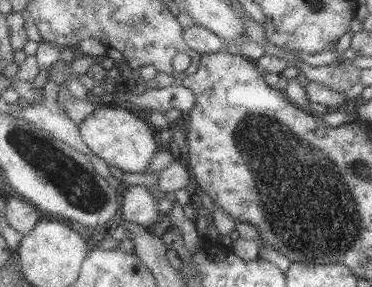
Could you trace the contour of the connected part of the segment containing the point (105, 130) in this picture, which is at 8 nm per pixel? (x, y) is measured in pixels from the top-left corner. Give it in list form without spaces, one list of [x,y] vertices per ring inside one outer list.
[[[97,104],[97,108],[79,123],[84,142],[96,156],[103,158],[108,165],[120,168],[124,173],[145,173],[150,160],[161,148],[154,138],[155,128],[145,118],[134,115],[124,106],[111,108]]]

